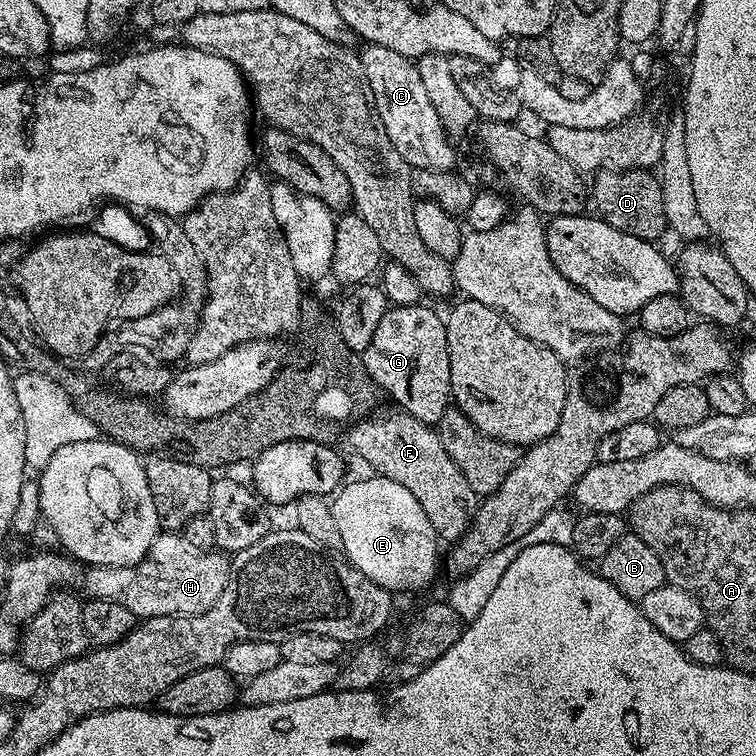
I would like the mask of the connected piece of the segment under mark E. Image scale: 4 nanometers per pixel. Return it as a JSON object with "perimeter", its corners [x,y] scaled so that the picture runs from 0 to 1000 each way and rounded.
{"perimeter":[[[488,628],[488,635],[456,639],[438,663],[442,690],[447,690],[447,706],[452,706],[452,730],[459,745],[489,765],[501,778],[511,778],[520,786],[545,783],[561,778],[577,762],[577,720],[579,710],[569,685],[553,669],[553,659],[526,638],[516,638],[509,630]]]}

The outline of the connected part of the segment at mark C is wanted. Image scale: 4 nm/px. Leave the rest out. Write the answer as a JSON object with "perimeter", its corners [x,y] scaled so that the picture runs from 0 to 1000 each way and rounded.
{"perimeter":[[[487,58],[478,63],[474,73],[484,93],[484,108],[489,108],[497,144],[505,156],[505,167],[511,167],[516,188],[521,188],[521,198],[526,198],[548,225],[599,226],[604,221],[603,196],[593,187],[595,176],[579,156],[574,135],[569,135],[558,98],[553,98],[549,83],[508,61]]]}

